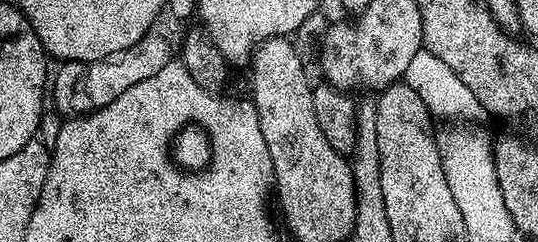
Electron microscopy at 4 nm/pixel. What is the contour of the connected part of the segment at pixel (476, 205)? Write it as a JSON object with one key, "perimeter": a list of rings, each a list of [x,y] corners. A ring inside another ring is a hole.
{"perimeter":[[[421,48],[414,59],[410,59],[410,67],[406,67],[402,78],[403,84],[418,91],[418,99],[426,103],[428,114],[433,122],[440,121],[444,126],[438,129],[438,144],[442,167],[448,165],[446,183],[452,181],[450,195],[454,195],[454,203],[458,203],[458,211],[462,211],[462,219],[476,217],[476,213],[504,213],[506,203],[500,205],[502,187],[498,185],[496,164],[492,158],[493,138],[488,138],[488,125],[484,108],[474,99],[474,91],[438,59],[438,55],[430,55],[430,51]]]}

